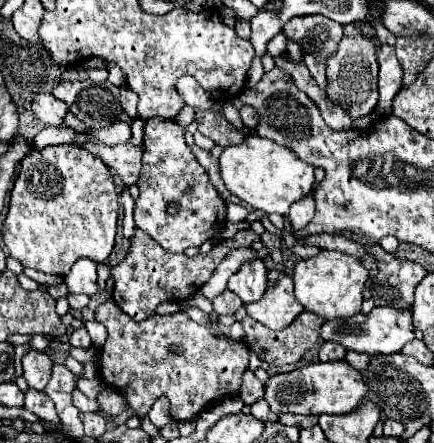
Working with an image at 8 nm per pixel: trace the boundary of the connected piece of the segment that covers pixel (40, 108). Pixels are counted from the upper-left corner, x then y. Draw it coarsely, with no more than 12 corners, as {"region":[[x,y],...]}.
{"region":[[51,93],[35,95],[31,109],[39,121],[65,127],[67,105]]}

